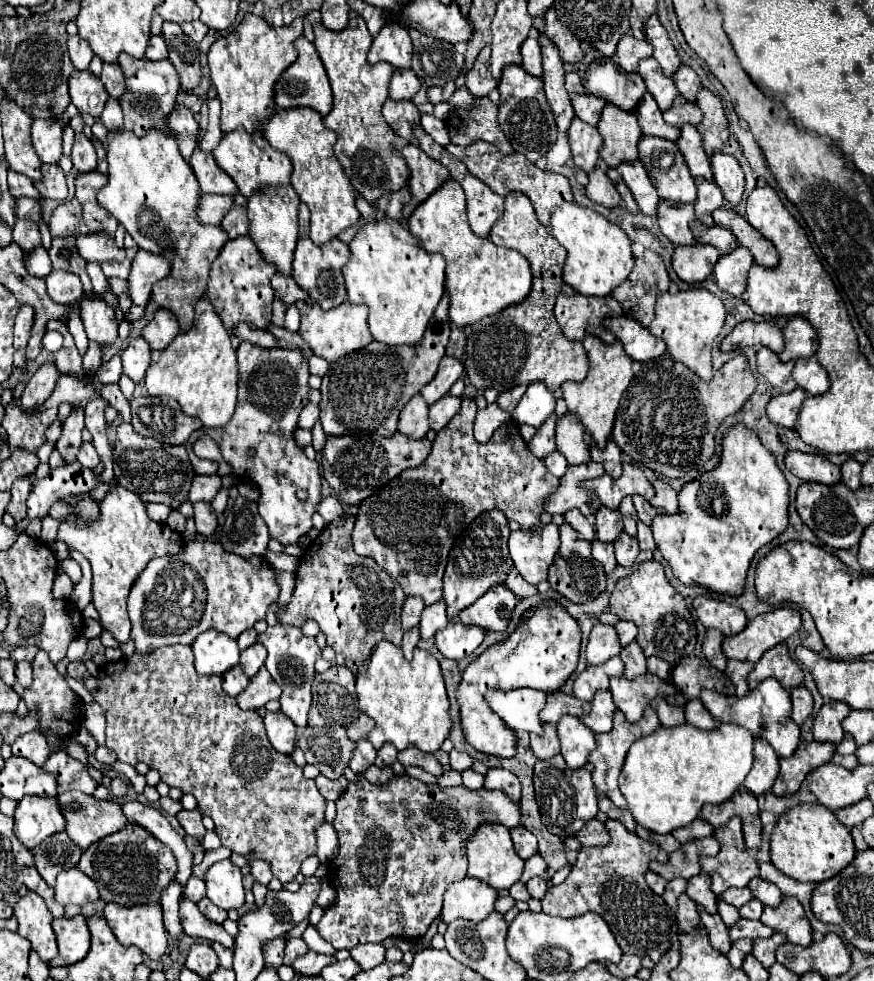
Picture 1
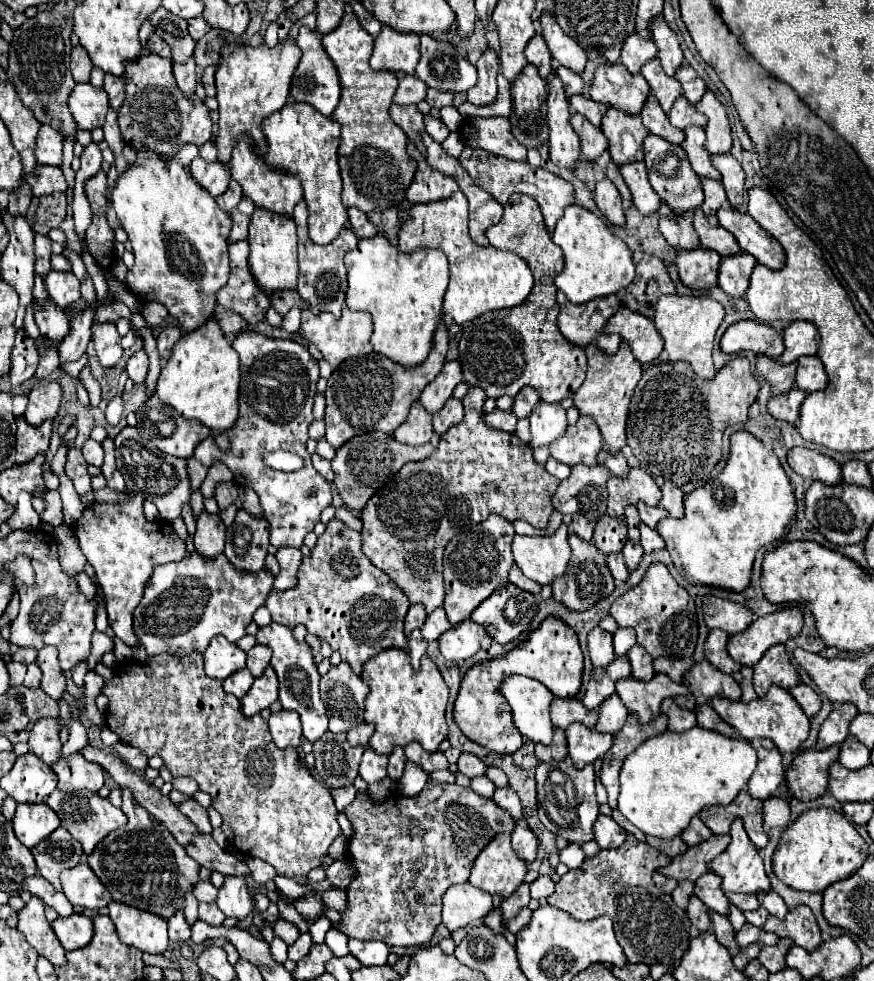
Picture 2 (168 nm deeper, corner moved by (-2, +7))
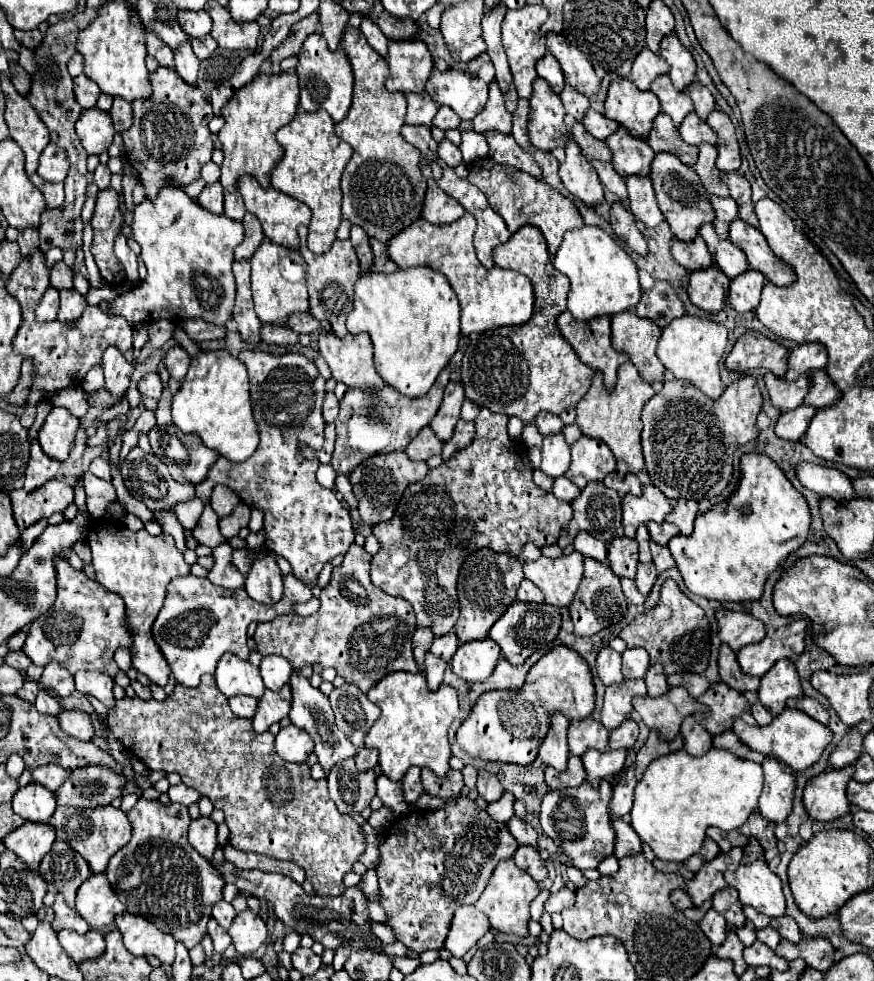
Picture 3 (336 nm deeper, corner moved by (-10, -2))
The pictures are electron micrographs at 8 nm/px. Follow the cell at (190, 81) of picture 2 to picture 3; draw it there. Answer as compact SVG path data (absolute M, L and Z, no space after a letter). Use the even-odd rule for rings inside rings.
M182 43L178 49L174 49L174 61L176 61L176 73L192 87L196 87L198 81L198 69L200 59L194 55L190 43Z

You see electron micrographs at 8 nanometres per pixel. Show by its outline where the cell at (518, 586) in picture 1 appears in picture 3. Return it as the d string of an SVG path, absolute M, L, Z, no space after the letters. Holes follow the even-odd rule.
M522 579L520 587L518 587L518 595L516 595L518 601L534 601L534 603L542 603L544 601L544 593L540 593L540 589L528 581L528 579Z

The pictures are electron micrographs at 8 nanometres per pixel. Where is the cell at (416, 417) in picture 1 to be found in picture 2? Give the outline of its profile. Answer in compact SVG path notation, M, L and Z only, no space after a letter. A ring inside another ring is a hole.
M420 402L412 404L408 420L392 434L394 440L410 446L422 446L432 438L432 416L428 416Z

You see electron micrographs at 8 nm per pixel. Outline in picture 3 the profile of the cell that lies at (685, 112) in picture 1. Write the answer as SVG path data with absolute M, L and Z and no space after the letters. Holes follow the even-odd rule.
M688 113L680 125L680 135L688 145L700 145L700 143L710 143L716 145L716 133L712 127L702 121L696 113Z

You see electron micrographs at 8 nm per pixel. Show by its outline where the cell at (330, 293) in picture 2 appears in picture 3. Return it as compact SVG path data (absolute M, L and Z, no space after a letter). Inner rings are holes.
M300 225L298 229L300 235L300 253L308 263L308 295L310 295L310 313L316 319L324 319L332 325L332 331L338 337L344 337L348 333L346 329L346 317L352 311L352 297L354 297L354 283L358 279L360 273L360 261L358 261L358 253L352 245L352 241L340 241L336 239L332 249L326 251L324 255L316 255L308 249L306 245L306 237L308 237L308 227Z

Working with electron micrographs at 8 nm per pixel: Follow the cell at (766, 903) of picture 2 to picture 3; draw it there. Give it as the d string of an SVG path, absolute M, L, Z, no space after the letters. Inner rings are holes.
M778 917L776 919L776 925L778 925L778 933L782 935L782 937L786 937L788 941L792 941L792 943L798 943L800 941L800 929L798 929L798 925L796 925L796 921L792 921L792 917Z

